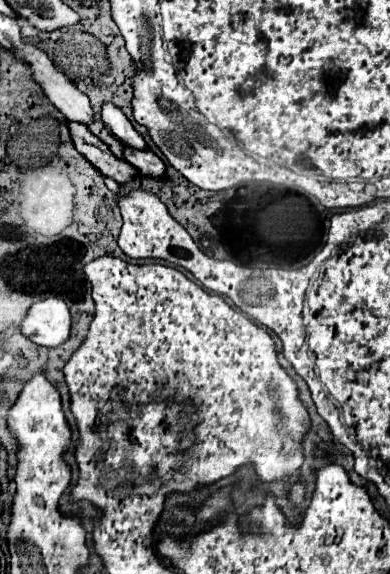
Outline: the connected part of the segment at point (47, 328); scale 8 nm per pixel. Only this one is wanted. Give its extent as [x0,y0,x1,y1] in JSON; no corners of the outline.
[21,298,71,348]

